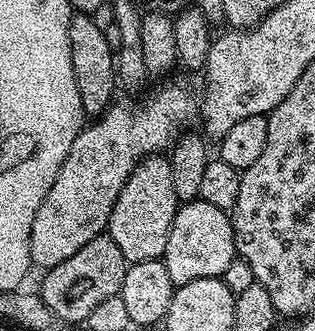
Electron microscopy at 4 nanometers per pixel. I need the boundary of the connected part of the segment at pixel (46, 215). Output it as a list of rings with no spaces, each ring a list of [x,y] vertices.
[[[163,85],[144,101],[116,100],[104,113],[99,114],[73,139],[65,163],[49,195],[41,199],[37,215],[33,215],[33,231],[29,235],[31,264],[46,271],[65,263],[89,243],[89,239],[104,236],[113,203],[121,195],[121,187],[129,179],[140,158],[159,155],[170,150],[181,131],[188,128],[191,116],[197,113],[197,101],[187,89],[179,85]]]

